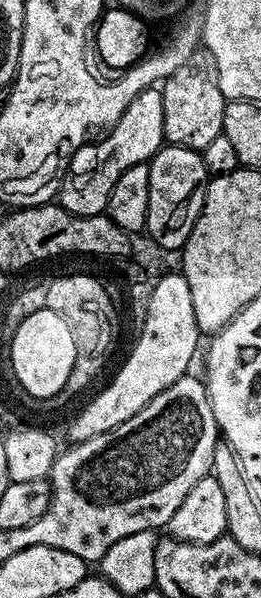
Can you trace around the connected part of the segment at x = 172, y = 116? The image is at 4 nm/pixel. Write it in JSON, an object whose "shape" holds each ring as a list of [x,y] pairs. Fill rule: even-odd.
{"shape":[[[192,62],[173,70],[173,74],[162,81],[161,91],[165,106],[163,139],[167,144],[202,150],[209,146],[209,142],[213,142],[213,138],[222,136],[228,100],[221,94],[215,69],[210,63]]]}

